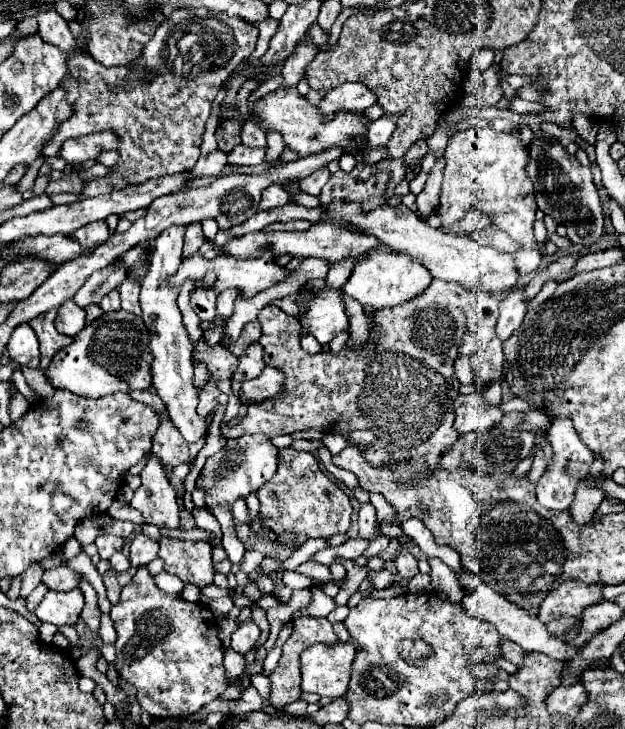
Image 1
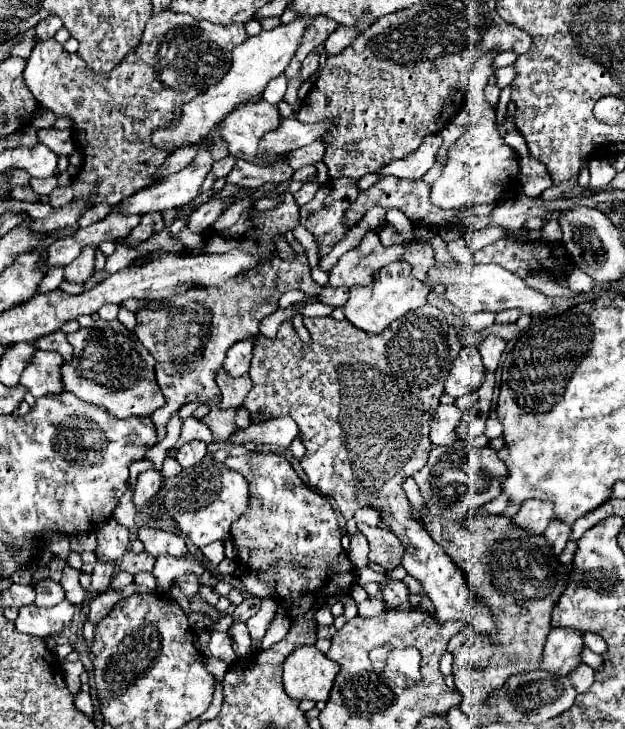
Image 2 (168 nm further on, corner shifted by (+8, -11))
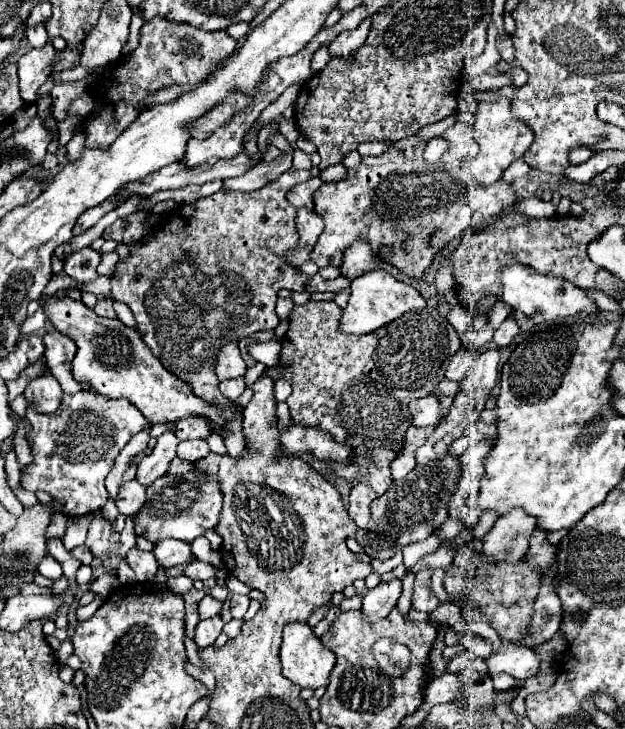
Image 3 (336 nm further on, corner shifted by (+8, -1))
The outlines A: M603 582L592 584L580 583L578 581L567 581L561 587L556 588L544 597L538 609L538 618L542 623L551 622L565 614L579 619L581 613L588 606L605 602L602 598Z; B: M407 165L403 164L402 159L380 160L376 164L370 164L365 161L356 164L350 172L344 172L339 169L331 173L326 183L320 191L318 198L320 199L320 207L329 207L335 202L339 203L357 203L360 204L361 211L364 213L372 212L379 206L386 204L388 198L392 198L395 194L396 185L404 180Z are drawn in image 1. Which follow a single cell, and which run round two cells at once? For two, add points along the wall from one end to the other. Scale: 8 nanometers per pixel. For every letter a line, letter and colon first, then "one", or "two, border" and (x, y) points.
A: one
B: one

